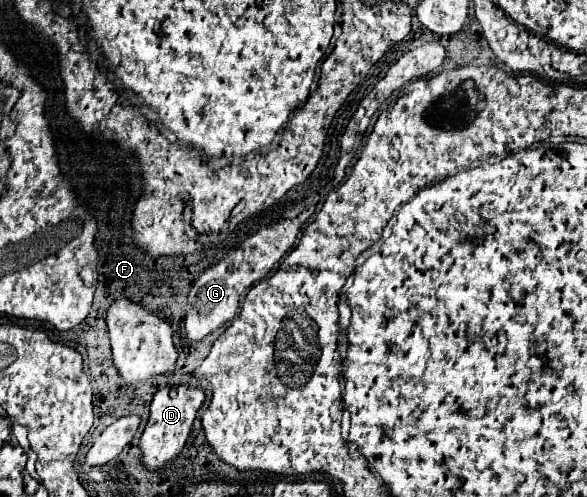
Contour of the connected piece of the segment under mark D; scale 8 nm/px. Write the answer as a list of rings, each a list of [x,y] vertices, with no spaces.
[[[180,384],[180,386],[162,386],[154,394],[154,400],[150,404],[150,418],[146,424],[146,430],[140,438],[140,450],[142,450],[142,462],[149,470],[156,472],[162,470],[162,466],[168,460],[174,460],[176,454],[180,454],[186,446],[186,440],[192,430],[192,422],[196,418],[196,412],[200,410],[204,402],[204,390],[200,386]]]

